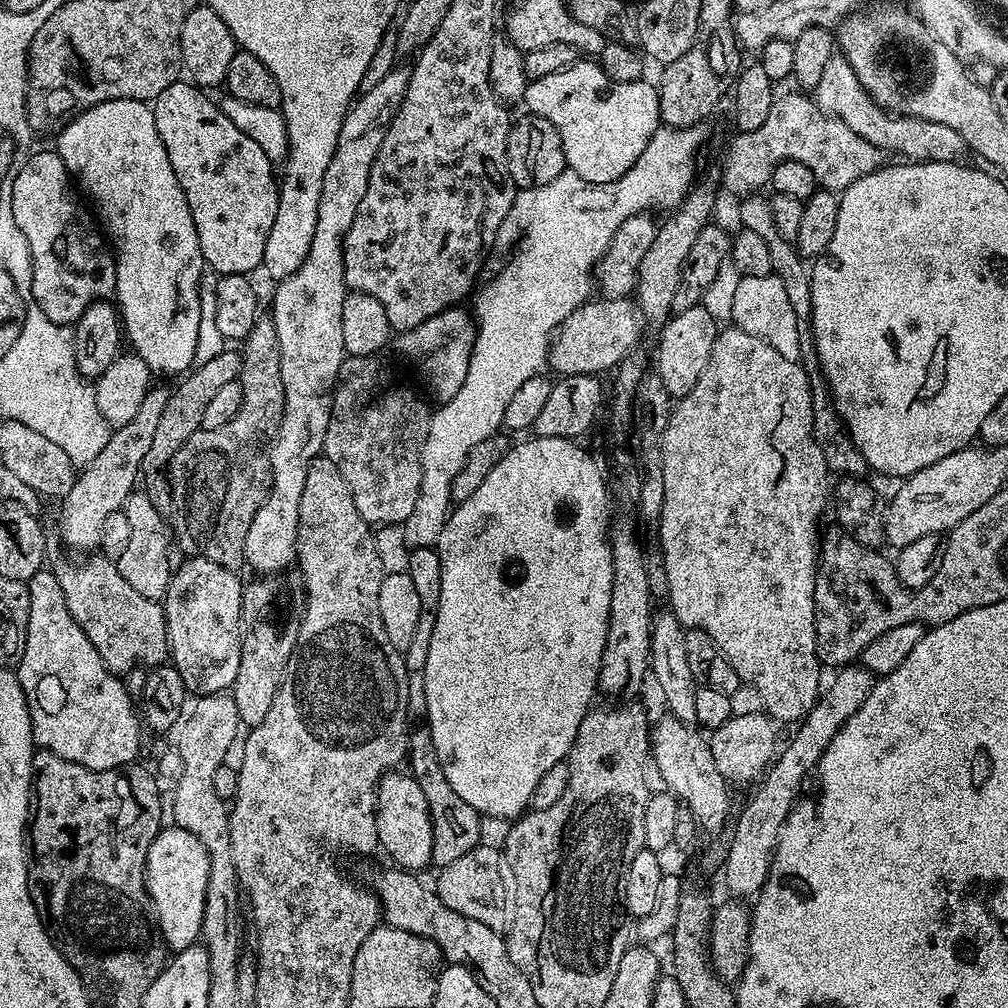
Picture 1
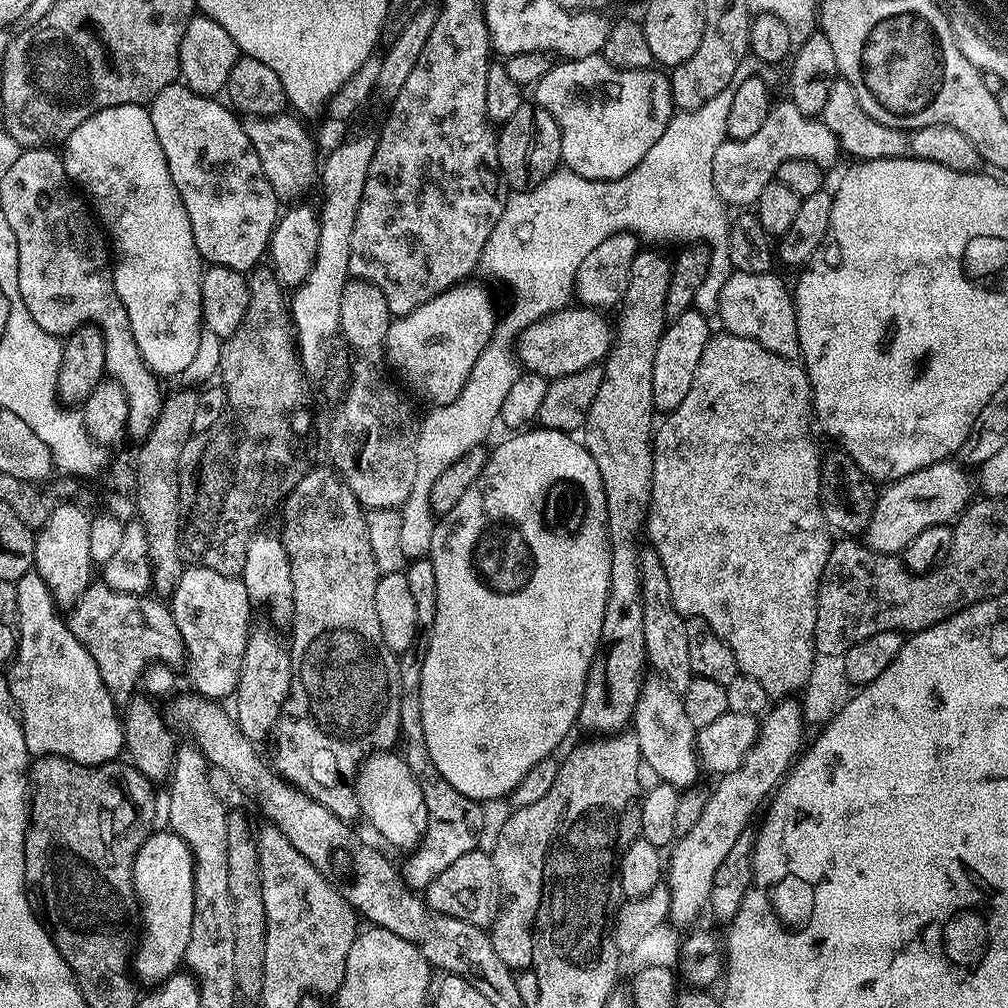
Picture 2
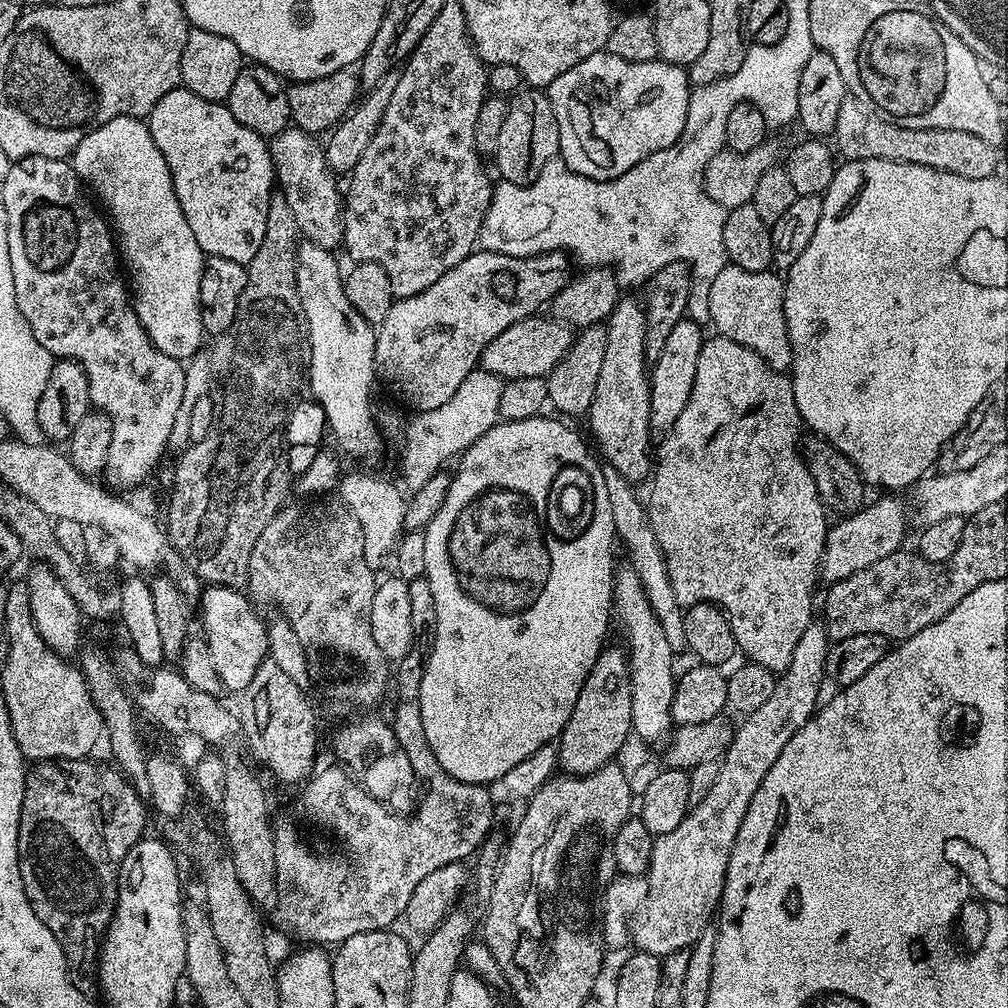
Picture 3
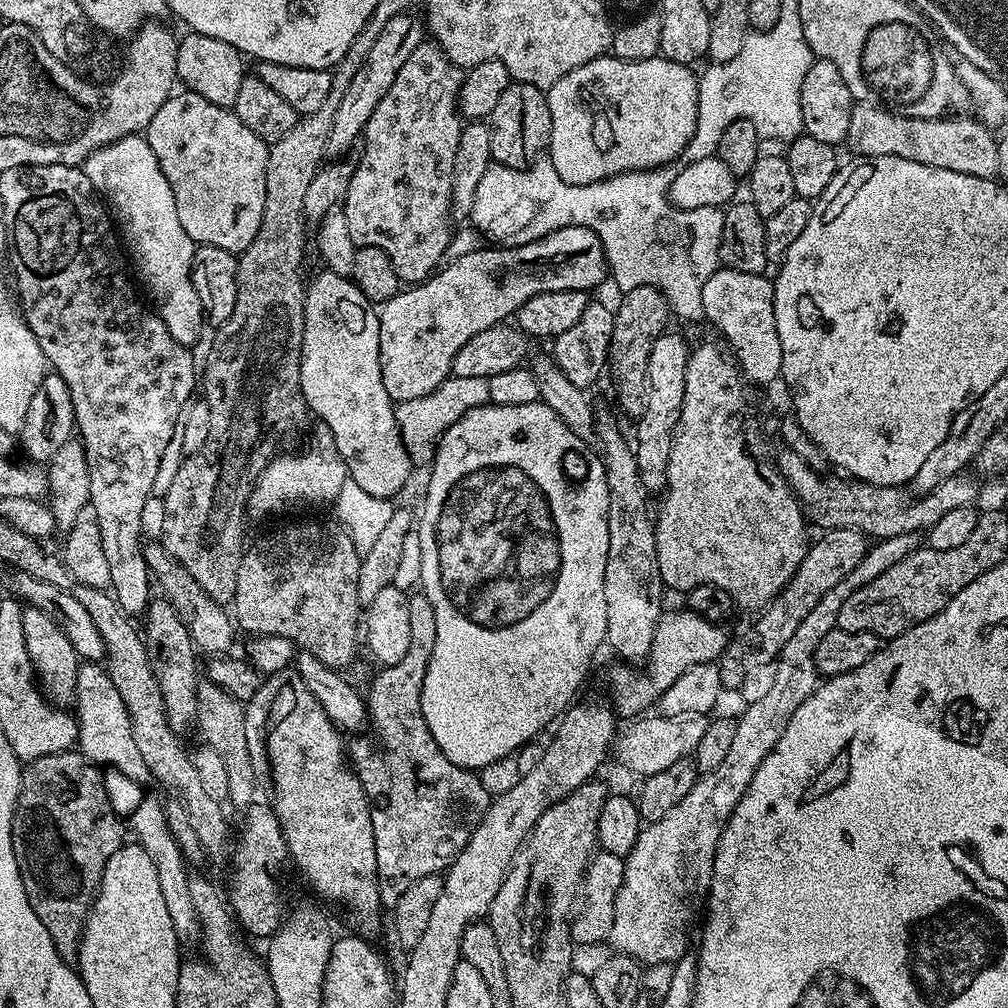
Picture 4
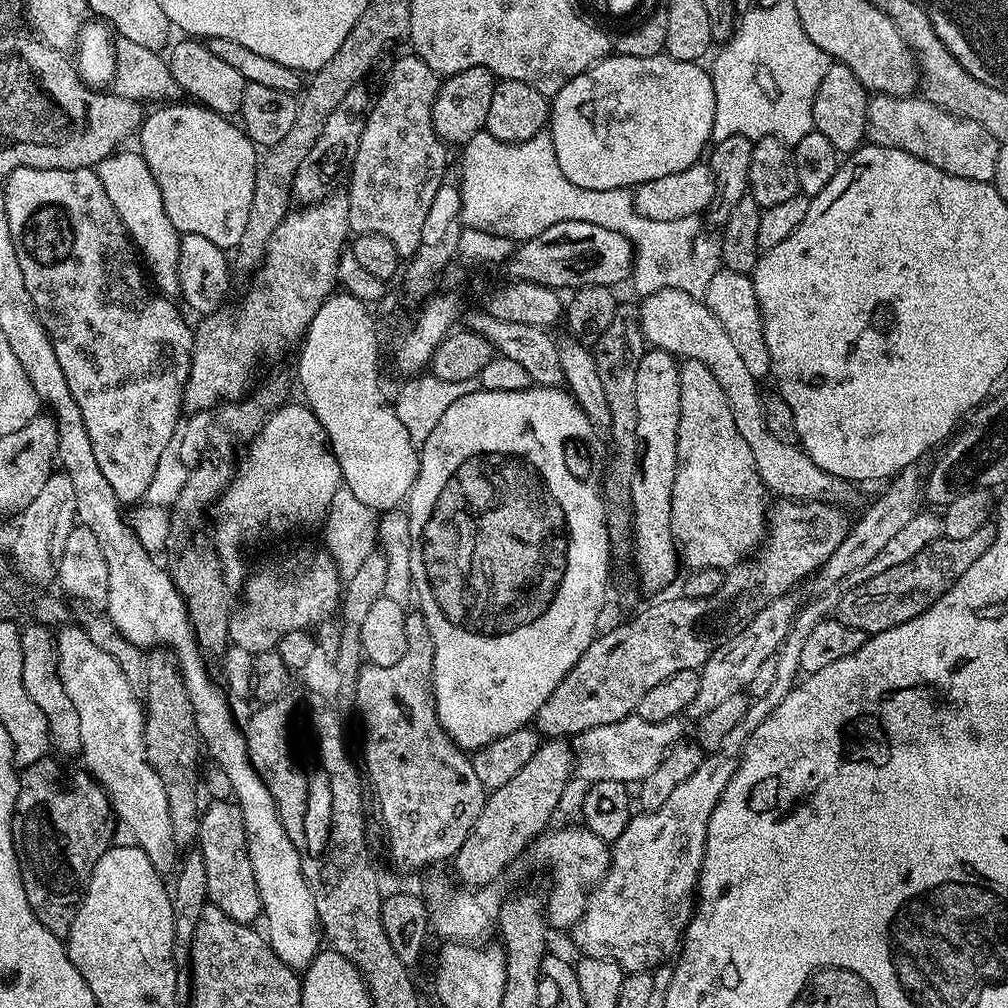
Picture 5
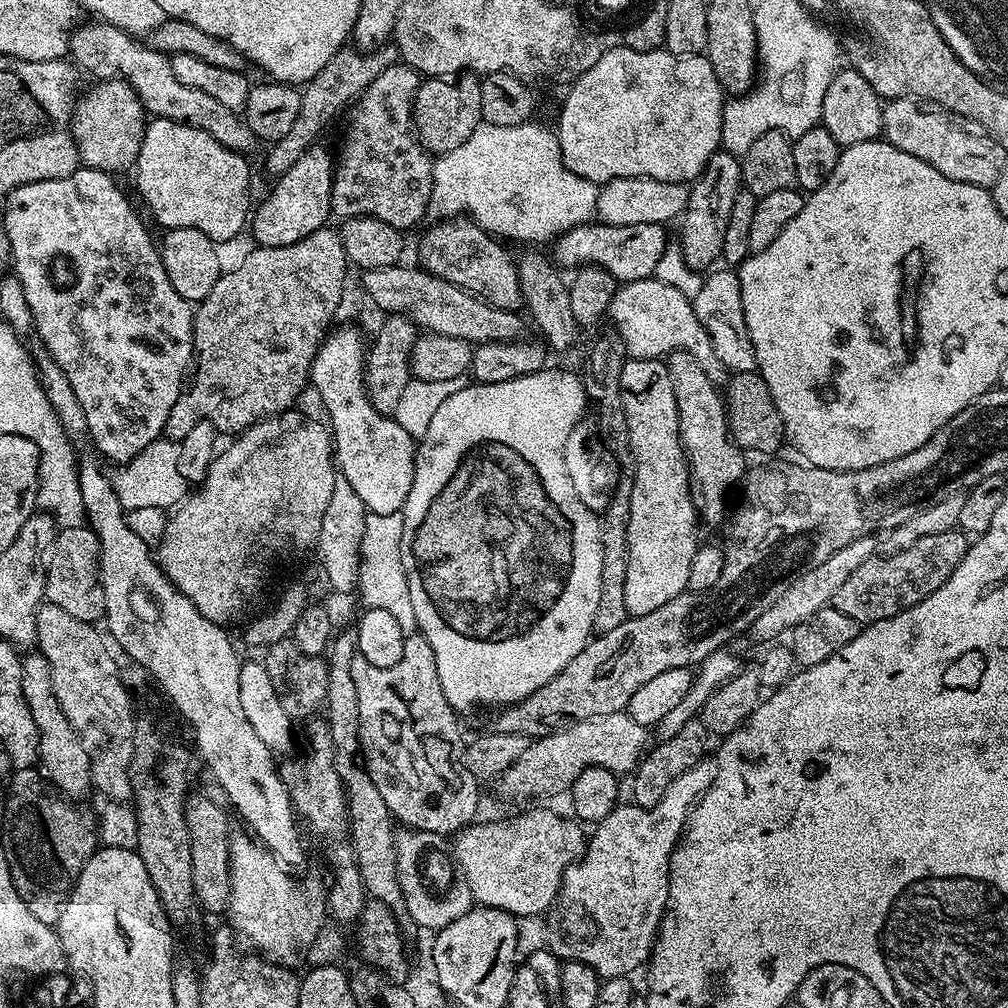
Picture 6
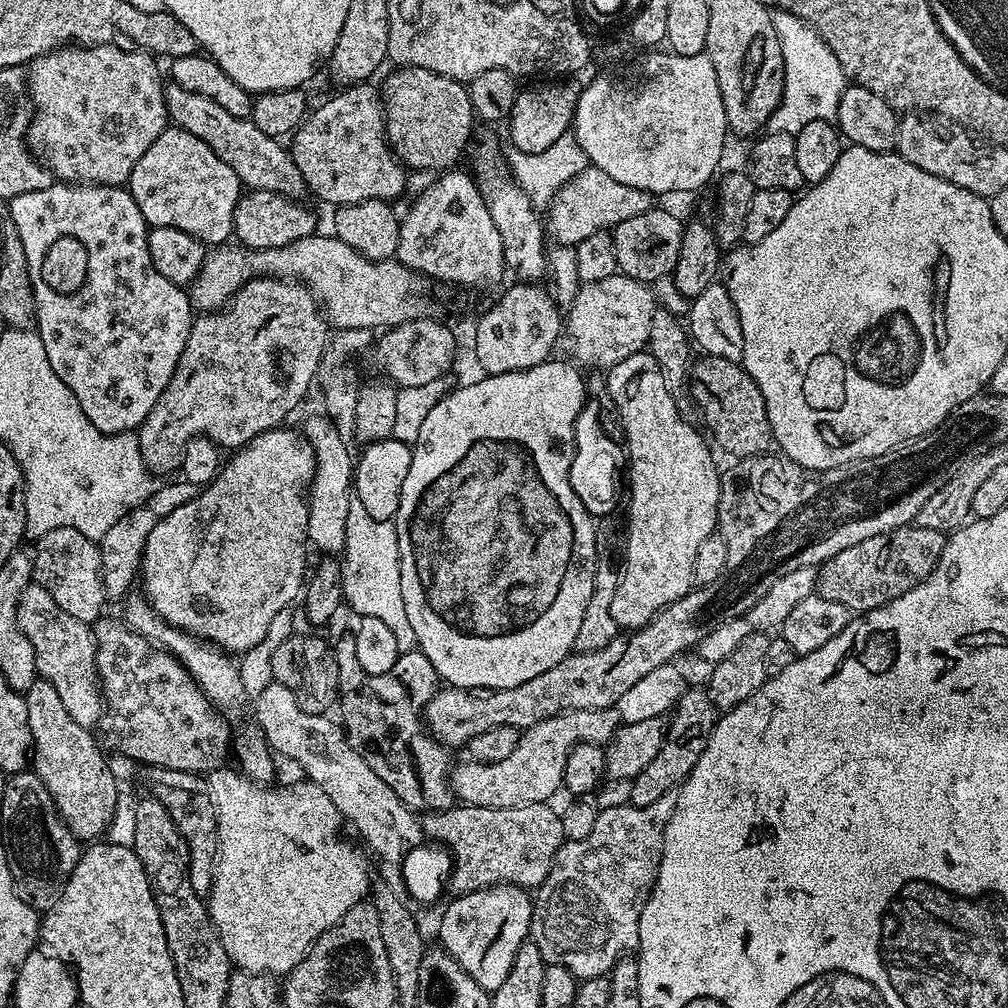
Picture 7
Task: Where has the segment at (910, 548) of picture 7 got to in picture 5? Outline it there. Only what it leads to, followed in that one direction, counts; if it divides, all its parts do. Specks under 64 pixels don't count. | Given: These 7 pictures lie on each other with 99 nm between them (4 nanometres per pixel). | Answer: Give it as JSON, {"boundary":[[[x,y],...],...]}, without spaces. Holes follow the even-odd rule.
{"boundary":[[[989,522],[978,530],[978,534],[970,534],[970,538],[957,540],[936,540],[922,554],[914,554],[910,562],[902,562],[902,566],[894,566],[886,570],[886,574],[878,574],[878,578],[870,578],[870,582],[862,582],[856,588],[847,589],[841,595],[834,616],[846,626],[854,626],[854,630],[862,630],[865,634],[890,630],[894,626],[902,626],[902,622],[910,622],[910,618],[918,618],[942,594],[946,594],[990,550],[996,537],[996,525]]]}

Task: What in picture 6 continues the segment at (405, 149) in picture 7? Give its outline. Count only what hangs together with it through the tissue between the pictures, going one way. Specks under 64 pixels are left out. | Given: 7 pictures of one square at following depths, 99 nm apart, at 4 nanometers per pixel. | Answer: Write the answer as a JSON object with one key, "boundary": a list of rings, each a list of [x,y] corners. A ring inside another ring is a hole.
{"boundary":[[[475,75],[459,77],[460,84],[448,78],[428,78],[416,91],[414,127],[420,143],[429,153],[441,156],[457,146],[462,146],[470,134],[482,123],[482,86]]]}

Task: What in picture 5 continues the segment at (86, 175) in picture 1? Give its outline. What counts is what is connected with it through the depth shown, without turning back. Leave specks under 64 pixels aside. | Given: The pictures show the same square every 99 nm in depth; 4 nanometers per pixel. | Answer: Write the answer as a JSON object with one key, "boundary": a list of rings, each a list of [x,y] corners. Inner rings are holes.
{"boundary":[[[136,150],[124,151],[113,152],[98,166],[102,190],[106,190],[106,198],[114,202],[114,210],[118,210],[118,216],[122,218],[137,253],[142,257],[143,267],[151,283],[163,295],[169,298],[179,297],[178,254],[181,233],[176,231],[174,222],[166,218],[166,210],[162,206],[162,190],[158,190],[158,182],[154,182],[154,174],[150,166],[146,166],[144,157]]]}

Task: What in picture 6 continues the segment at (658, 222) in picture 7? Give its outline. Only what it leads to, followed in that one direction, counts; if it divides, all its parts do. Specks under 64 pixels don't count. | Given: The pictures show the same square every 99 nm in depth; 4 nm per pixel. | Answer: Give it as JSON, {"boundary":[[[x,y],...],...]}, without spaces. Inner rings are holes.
{"boundary":[[[589,222],[572,228],[557,236],[555,263],[561,269],[575,269],[577,266],[605,268],[618,282],[649,279],[656,271],[656,263],[662,258],[666,241],[665,229],[658,224],[638,226],[614,226],[603,222]]]}

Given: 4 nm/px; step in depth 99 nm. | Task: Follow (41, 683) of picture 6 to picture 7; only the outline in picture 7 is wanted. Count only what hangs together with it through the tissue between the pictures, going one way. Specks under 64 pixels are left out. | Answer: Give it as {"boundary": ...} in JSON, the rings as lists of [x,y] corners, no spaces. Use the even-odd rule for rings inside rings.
{"boundary":[[[37,678],[24,693],[24,701],[32,731],[30,764],[36,776],[42,778],[61,818],[77,840],[92,842],[103,837],[115,812],[117,788],[106,756],[100,753],[93,733],[70,718],[62,698],[58,698],[50,682]]]}

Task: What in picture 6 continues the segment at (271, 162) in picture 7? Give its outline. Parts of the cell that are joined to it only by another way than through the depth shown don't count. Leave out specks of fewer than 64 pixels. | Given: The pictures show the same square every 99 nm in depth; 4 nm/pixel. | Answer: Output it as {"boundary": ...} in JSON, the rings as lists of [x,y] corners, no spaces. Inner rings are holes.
{"boundary":[[[94,22],[96,24],[79,25],[72,31],[72,37],[69,40],[69,53],[73,65],[81,71],[86,70],[92,74],[93,79],[101,80],[114,78],[120,75],[124,77],[131,87],[138,94],[140,101],[143,102],[145,111],[157,119],[182,122],[183,124],[194,126],[206,130],[211,137],[218,139],[228,149],[246,152],[252,144],[255,145],[256,139],[248,125],[237,114],[226,109],[222,102],[215,101],[210,94],[203,93],[192,86],[185,86],[179,82],[174,75],[171,59],[160,51],[154,50],[147,43],[140,43],[131,33],[122,31],[121,28],[114,27],[113,24],[103,22]]]}

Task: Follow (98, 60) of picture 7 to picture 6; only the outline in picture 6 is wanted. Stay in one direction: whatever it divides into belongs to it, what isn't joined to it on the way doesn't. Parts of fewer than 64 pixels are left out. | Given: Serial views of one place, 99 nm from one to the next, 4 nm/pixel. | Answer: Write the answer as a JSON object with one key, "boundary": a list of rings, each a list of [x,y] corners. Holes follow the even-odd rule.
{"boundary":[[[105,78],[92,85],[81,100],[79,97],[75,101],[72,109],[71,133],[76,139],[81,165],[109,174],[117,174],[123,168],[131,169],[140,153],[146,127],[143,102],[124,78]]]}

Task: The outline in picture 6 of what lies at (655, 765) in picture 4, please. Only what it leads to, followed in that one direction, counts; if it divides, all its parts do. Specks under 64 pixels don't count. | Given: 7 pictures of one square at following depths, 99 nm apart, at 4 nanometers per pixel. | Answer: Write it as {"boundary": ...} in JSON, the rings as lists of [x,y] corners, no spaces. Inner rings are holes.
{"boundary":[[[627,711],[577,720],[567,726],[569,728],[557,727],[550,735],[533,739],[526,746],[518,762],[498,778],[502,795],[512,800],[532,800],[535,796],[552,796],[555,792],[567,793],[574,778],[590,766],[602,766],[617,774],[631,773],[649,747],[649,729],[638,726]]]}

